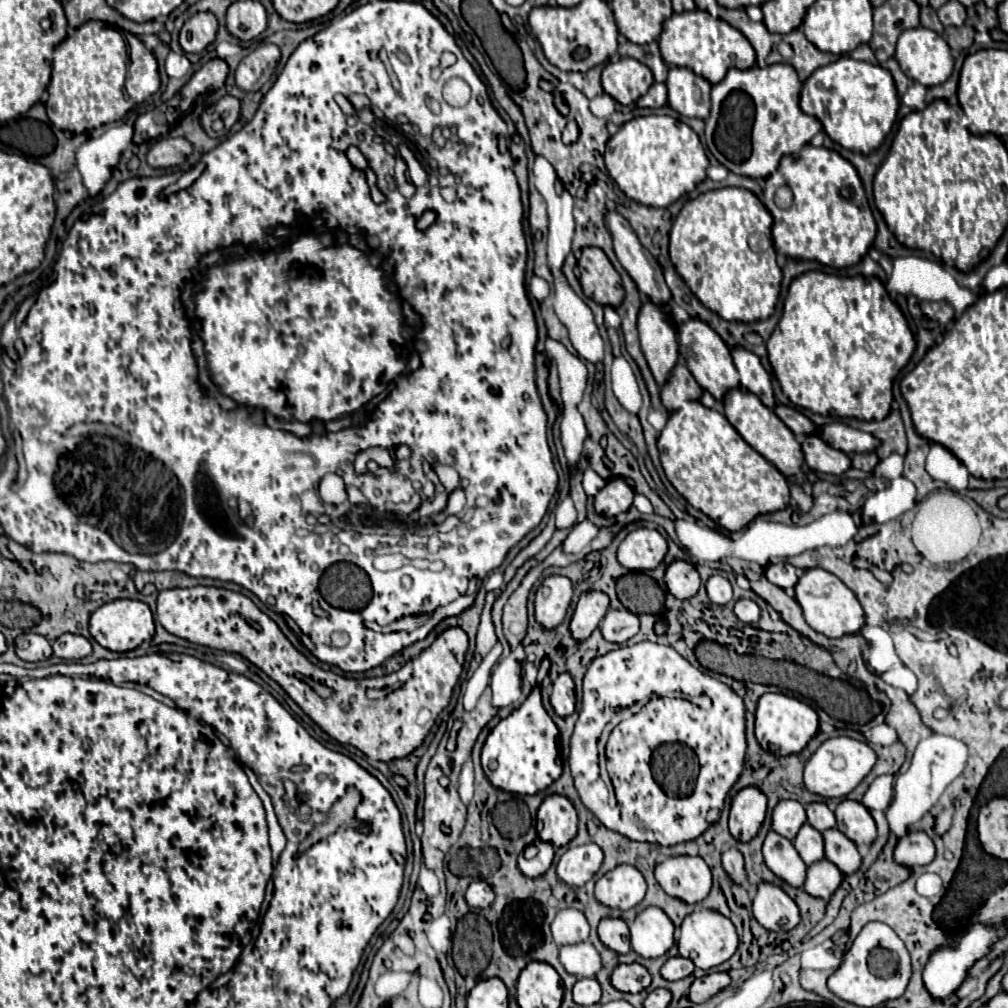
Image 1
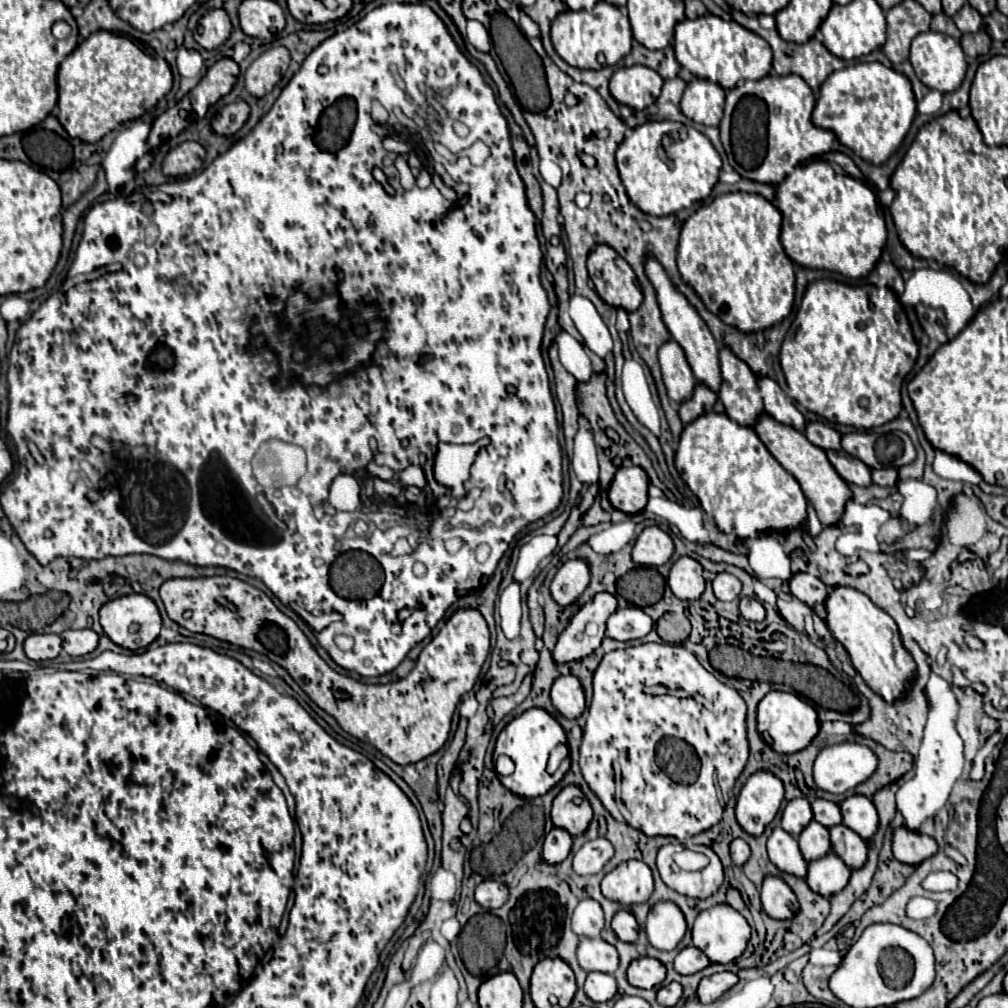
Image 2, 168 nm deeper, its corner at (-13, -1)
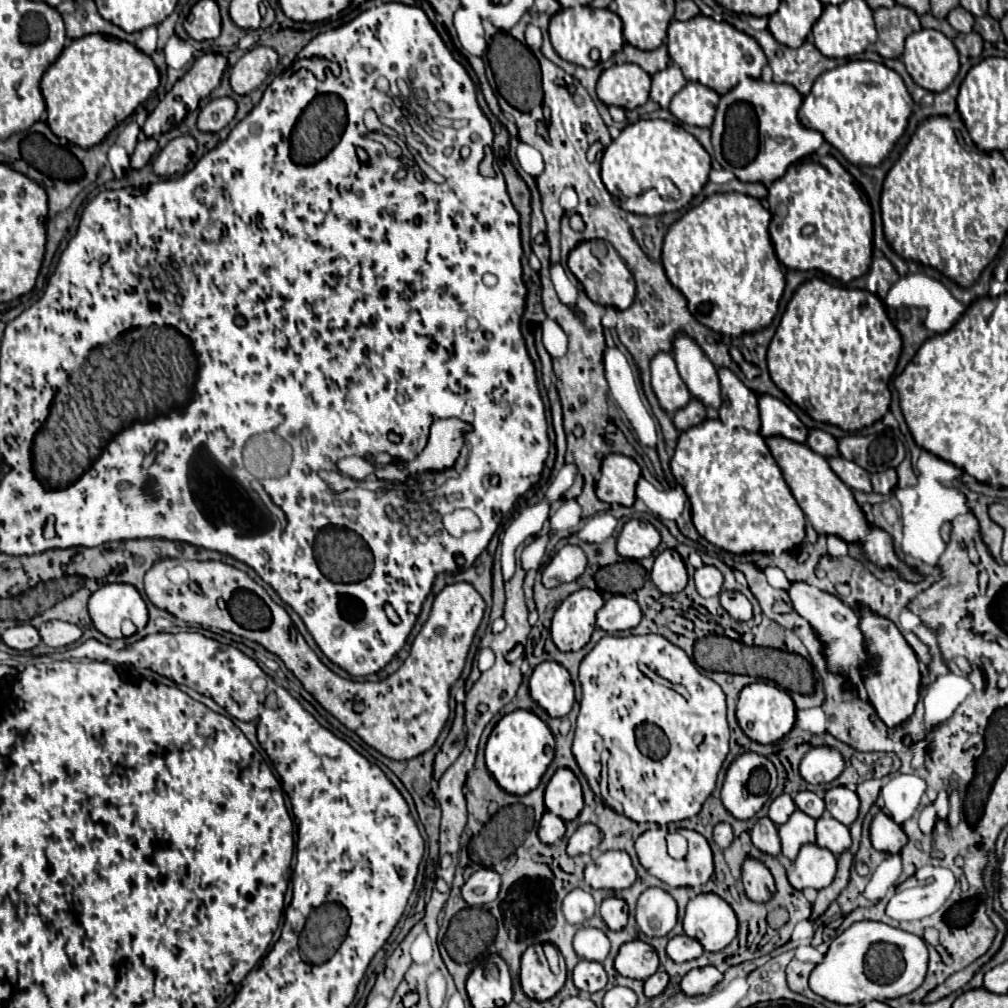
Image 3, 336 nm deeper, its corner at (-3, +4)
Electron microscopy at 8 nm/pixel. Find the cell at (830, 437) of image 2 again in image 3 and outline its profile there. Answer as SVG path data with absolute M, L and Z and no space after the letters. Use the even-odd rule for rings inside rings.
M811 430L811 432L809 432L807 446L809 446L813 452L817 452L817 454L821 454L821 456L825 456L825 458L831 458L831 456L837 456L837 454L839 454L839 450L837 450L837 440L835 440L831 434L823 432L823 430Z

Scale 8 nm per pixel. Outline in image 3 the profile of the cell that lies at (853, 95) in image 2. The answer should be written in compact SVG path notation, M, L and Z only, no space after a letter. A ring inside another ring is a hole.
M851 60L835 70L823 72L815 80L811 96L813 98L803 98L799 110L801 124L821 132L823 138L855 166L881 164L903 136L915 104L895 70L869 60Z

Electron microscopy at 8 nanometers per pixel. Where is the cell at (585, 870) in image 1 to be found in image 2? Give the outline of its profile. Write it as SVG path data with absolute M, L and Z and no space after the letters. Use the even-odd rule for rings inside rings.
M605 839L587 841L573 857L573 869L577 875L597 875L605 863L613 857L613 845Z

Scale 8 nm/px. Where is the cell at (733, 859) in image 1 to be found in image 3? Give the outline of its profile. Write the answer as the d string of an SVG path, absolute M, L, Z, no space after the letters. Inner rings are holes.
M719 822L719 824L713 828L713 840L715 840L715 844L717 844L721 850L727 848L727 846L733 842L733 830L731 830L731 824Z

